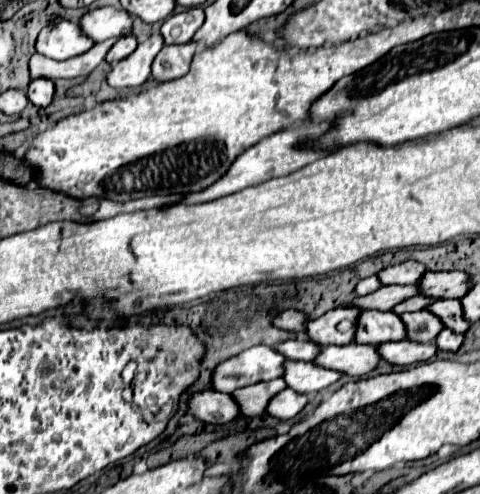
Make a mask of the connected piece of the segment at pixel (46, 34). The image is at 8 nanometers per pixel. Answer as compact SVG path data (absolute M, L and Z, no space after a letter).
M61 20L53 26L45 26L37 38L37 52L53 60L69 60L87 52L95 42L71 20Z

